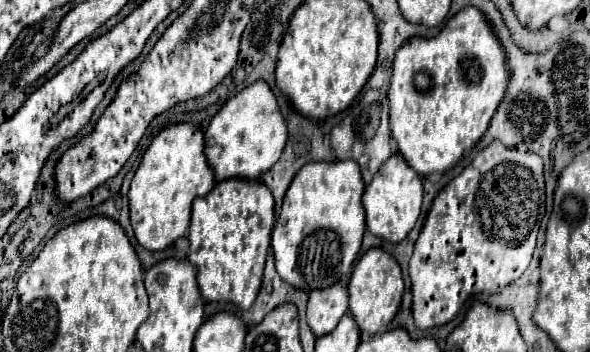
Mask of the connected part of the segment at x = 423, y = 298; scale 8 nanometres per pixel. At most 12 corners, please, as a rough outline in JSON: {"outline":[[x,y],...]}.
{"outline":[[492,141],[410,257],[418,329],[530,263],[542,159]]}

